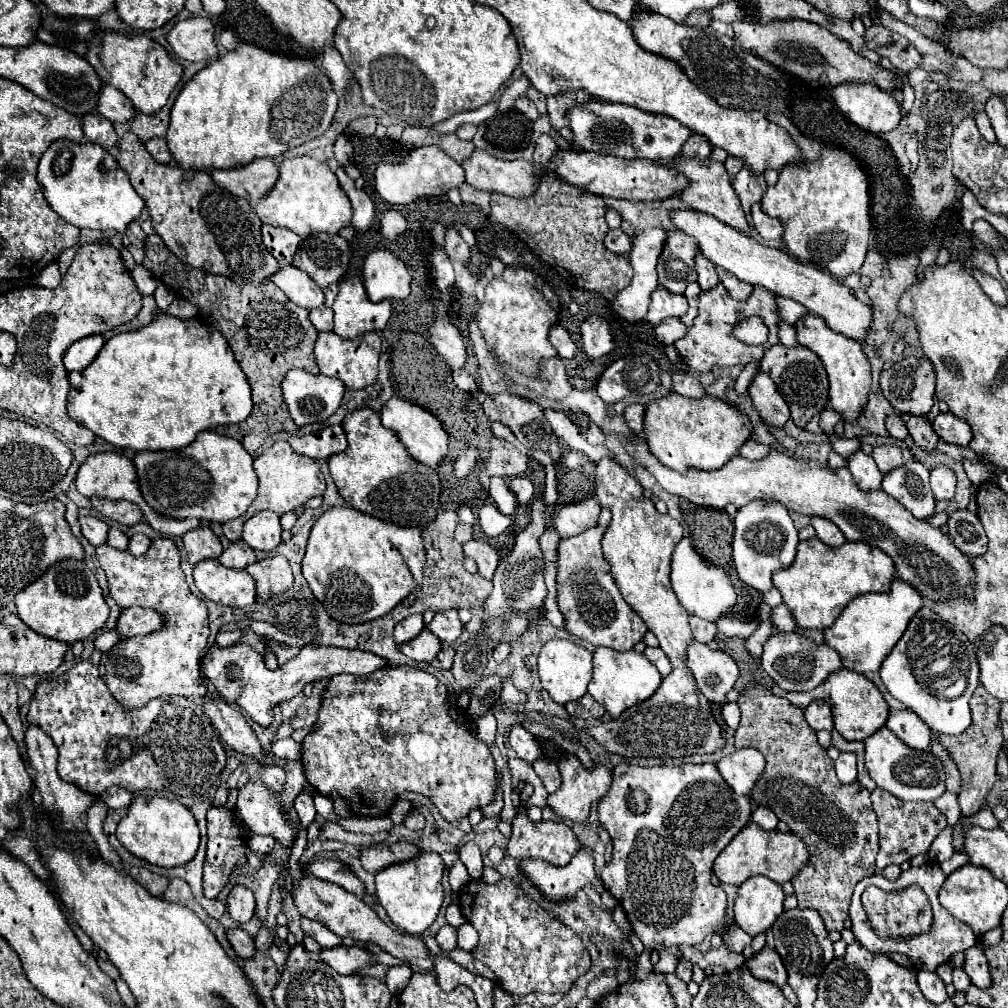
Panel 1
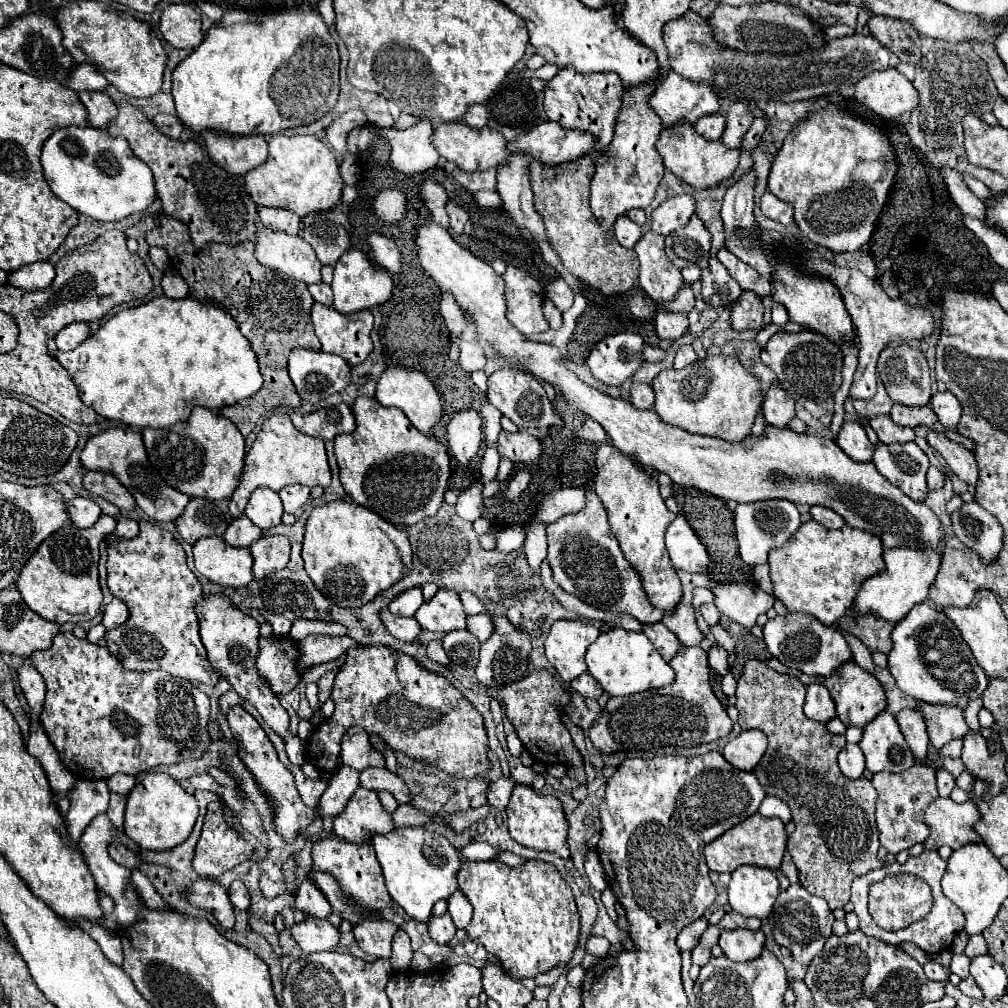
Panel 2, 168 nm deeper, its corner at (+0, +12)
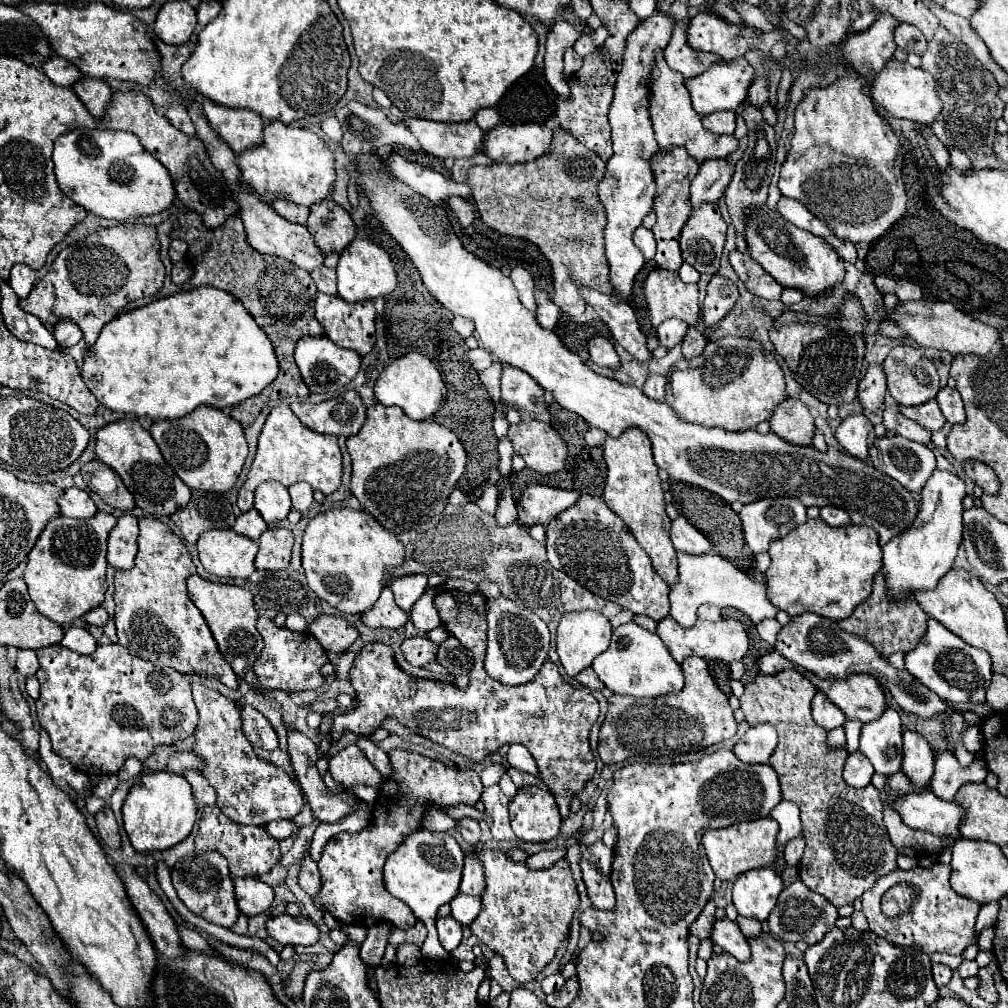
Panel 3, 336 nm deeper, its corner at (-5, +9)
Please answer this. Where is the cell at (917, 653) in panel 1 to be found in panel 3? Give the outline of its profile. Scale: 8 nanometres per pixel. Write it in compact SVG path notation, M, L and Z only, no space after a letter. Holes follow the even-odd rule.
M927 621L927 631L913 651L905 655L905 669L941 699L951 703L985 703L985 691L991 679L991 659L985 651L961 641L955 633L943 627L939 621Z

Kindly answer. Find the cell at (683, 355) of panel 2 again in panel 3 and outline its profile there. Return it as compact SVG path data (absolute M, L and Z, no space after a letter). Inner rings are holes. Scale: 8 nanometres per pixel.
M691 327L683 339L683 357L693 359L693 357L701 355L705 345L707 345L707 339L699 331L695 331L695 327Z

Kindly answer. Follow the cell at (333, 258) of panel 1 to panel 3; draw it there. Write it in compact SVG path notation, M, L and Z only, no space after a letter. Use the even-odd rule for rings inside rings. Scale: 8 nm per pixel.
M331 199L311 207L305 227L315 237L315 245L325 255L341 253L357 233L357 227L351 215Z

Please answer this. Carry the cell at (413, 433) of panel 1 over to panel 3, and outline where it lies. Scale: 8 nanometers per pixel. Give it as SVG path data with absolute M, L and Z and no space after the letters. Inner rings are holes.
M407 353L395 361L391 361L385 371L379 375L375 383L375 397L383 405L397 405L405 411L405 415L413 421L433 419L433 415L441 409L445 399L445 383L437 371L437 367L421 353Z

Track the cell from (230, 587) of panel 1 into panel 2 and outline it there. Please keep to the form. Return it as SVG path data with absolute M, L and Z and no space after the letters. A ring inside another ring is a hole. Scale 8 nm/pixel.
M206 536L194 544L196 570L222 586L248 586L252 576L252 554L248 548L230 546L224 538Z

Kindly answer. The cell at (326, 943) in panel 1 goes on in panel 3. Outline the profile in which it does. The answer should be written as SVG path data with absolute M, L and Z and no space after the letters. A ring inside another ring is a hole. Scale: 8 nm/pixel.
M305 851L303 861L301 861L301 871L299 871L299 887L309 893L311 897L317 897L321 891L321 875L317 869L317 863L309 859L309 853Z

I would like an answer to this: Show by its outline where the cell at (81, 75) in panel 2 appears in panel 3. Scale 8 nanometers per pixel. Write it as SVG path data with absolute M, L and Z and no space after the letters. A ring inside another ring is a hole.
M57 55L53 59L49 59L49 63L45 63L43 71L45 71L45 75L49 75L49 79L53 79L53 83L57 83L61 87L73 87L79 79L83 79L83 73L73 63L69 63L67 59L57 57Z

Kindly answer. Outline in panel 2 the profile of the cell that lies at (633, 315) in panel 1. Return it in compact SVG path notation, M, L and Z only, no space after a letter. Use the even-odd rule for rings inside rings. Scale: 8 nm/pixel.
M690 194L674 196L652 212L652 230L668 236L670 232L686 226L694 210L696 210L696 200Z

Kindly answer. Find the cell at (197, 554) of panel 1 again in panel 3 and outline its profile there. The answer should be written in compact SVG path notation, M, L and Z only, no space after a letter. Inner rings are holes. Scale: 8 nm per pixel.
M193 491L187 507L173 513L171 521L181 529L185 541L195 543L203 531L231 529L235 523L235 515L225 495Z

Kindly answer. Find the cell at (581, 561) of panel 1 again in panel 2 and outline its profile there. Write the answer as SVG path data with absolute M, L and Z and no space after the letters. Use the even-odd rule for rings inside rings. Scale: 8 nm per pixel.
M586 492L586 506L576 514L568 514L568 516L548 524L546 532L548 532L548 564L552 568L554 582L562 590L578 596L580 600L594 604L596 608L612 610L612 612L626 612L626 614L638 618L642 624L654 624L654 622L662 620L664 612L660 612L656 606L650 604L650 600L642 588L640 574L636 572L636 568L632 568L632 564L628 564L628 560L624 558L624 554L620 550L616 536L610 532L606 510L604 510L600 498L596 496L596 492Z

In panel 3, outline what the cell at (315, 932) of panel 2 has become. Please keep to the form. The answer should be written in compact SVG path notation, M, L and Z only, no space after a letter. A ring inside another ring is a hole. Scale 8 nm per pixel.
M279 915L279 917L271 917L271 921L267 921L267 931L273 939L277 939L279 943L287 945L315 945L319 941L319 927L303 917L291 917L291 915Z

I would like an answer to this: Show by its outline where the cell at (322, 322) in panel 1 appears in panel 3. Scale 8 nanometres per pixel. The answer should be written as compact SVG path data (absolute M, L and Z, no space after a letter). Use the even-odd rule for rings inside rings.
M319 267L317 271L311 273L317 291L323 291L327 295L337 295L337 279L335 279L335 269L327 269L327 267Z

